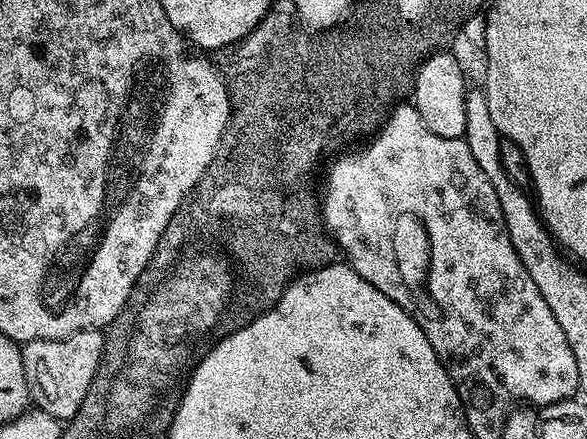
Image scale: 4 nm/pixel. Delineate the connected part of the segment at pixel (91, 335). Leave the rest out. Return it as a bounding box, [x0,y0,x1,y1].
[21,330,106,420]

